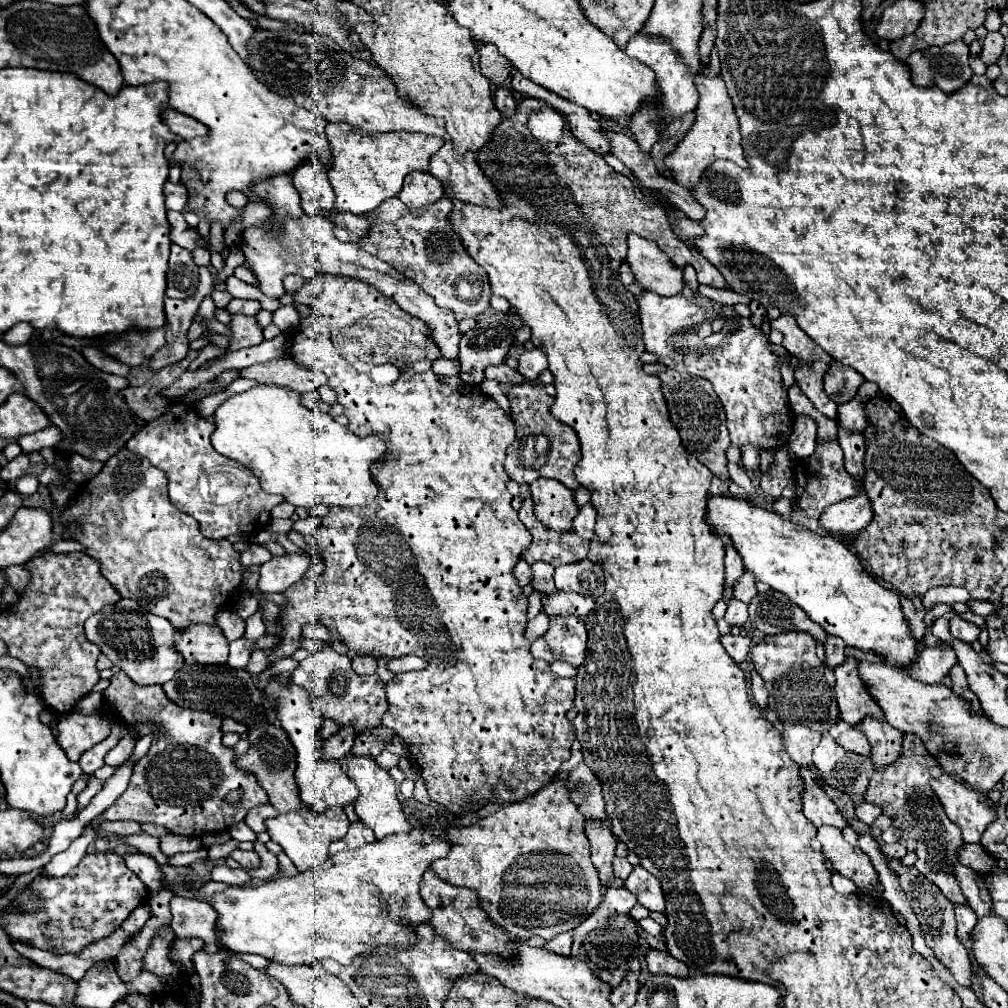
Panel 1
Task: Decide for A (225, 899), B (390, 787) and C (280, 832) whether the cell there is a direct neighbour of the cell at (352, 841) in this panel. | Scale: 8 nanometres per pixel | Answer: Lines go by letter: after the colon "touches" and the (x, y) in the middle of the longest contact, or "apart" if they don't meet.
A: touches (352, 849)
B: touches (369, 828)
C: touches (338, 840)

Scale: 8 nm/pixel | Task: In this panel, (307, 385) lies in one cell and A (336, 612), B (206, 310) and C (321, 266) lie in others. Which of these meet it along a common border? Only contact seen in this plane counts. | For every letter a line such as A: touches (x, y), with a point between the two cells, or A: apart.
A: touches (309, 367)
B: apart
C: apart

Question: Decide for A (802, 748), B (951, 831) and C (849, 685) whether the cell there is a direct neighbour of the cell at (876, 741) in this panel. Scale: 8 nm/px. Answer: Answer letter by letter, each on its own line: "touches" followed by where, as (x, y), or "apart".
A: apart
B: touches (897, 757)
C: touches (871, 718)

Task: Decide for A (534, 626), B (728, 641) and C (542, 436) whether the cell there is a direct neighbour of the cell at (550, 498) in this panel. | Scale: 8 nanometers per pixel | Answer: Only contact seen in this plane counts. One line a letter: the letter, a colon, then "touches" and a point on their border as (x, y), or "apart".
A: apart
B: apart
C: touches (555, 480)

